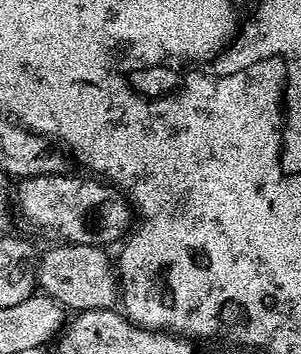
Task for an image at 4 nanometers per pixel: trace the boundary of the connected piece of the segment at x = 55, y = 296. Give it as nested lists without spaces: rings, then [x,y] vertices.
[[[57,243],[57,248],[40,254],[36,265],[37,287],[52,300],[59,302],[65,309],[73,313],[94,310],[95,308],[112,308],[118,300],[118,280],[114,275],[114,264],[104,253],[105,249],[98,244],[65,244]]]

